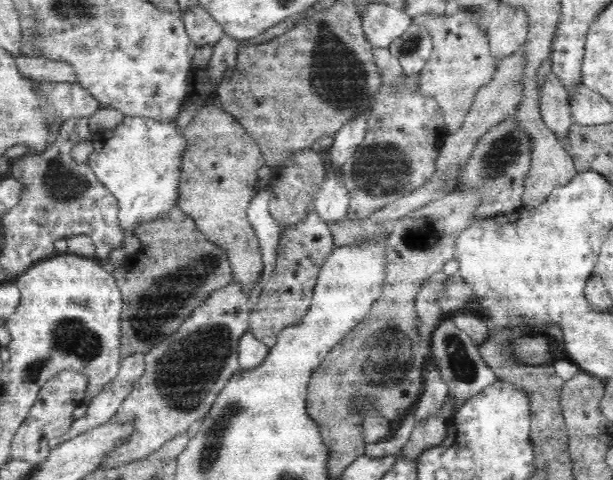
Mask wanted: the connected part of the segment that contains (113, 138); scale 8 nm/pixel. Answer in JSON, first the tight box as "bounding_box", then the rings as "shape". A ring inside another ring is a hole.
{"bounding_box":[87,115,186,230],"shape":[[[125,115],[112,130],[92,138],[93,151],[87,163],[98,180],[117,198],[120,228],[127,230],[159,219],[179,200],[180,163],[186,141],[176,131],[174,120],[156,121]]]}

